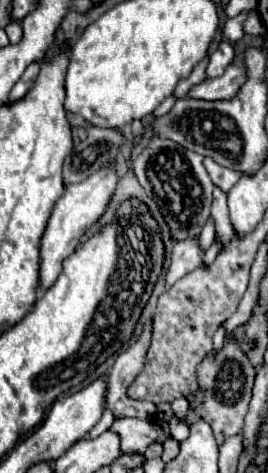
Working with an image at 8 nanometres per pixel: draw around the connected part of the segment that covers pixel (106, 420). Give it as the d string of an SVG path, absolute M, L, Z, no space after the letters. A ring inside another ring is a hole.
M107 408L107 410L103 412L103 416L101 416L101 420L97 422L97 426L95 426L95 428L93 428L91 432L89 432L89 436L91 436L91 438L95 438L97 434L101 434L101 432L105 432L105 430L107 430L107 428L109 428L109 426L113 424L113 420L115 420L115 416L113 416L113 412L111 412L111 410Z

